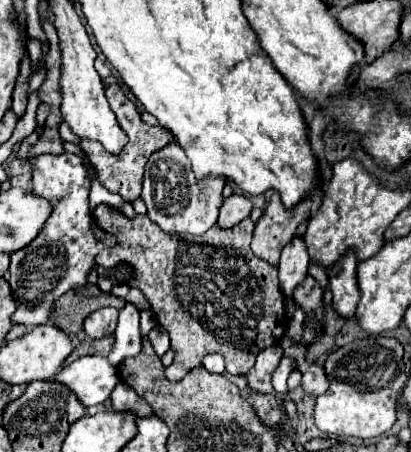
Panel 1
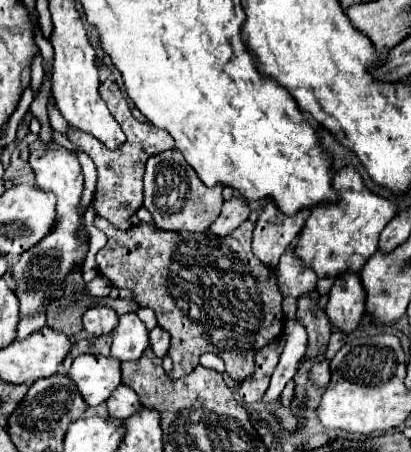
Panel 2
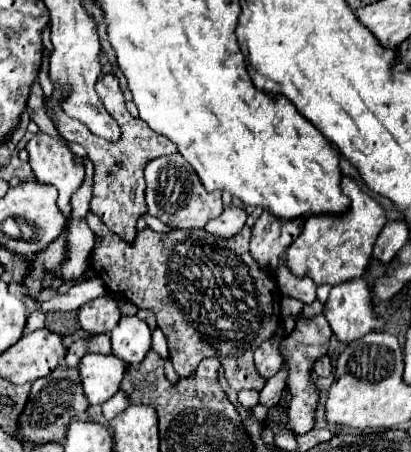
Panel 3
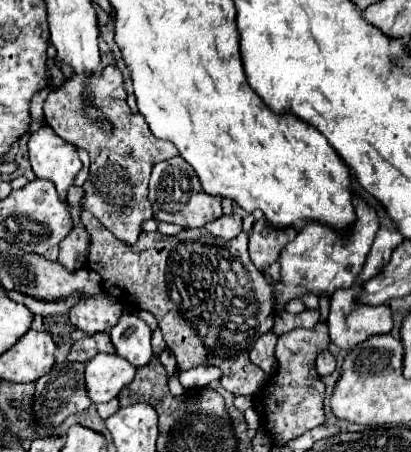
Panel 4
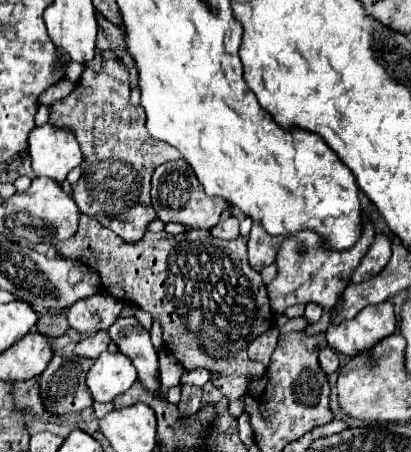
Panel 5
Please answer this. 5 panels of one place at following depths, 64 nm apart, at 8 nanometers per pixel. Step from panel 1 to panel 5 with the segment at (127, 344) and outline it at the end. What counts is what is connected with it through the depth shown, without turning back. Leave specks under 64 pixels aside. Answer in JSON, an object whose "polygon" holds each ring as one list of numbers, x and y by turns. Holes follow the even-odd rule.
{"polygon":[[118,318,108,328,110,338,122,354,130,356,138,370,138,382,148,392,162,392,158,376,158,352,150,342,148,330,144,330,136,318]]}

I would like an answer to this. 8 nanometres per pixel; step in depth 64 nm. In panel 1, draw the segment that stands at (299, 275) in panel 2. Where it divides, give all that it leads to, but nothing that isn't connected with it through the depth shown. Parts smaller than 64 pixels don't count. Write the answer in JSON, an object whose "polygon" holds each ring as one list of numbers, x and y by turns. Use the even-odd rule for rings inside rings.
{"polygon":[[300,236,292,238,288,246,284,246,278,272,280,272,280,290,286,296,292,296,296,286,304,282,308,276,308,254,306,254,306,244,302,242]]}

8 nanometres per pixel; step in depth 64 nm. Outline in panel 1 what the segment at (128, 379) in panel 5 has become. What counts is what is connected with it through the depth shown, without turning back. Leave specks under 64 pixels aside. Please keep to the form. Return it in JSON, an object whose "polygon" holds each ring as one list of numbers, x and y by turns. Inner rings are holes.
{"polygon":[[82,356,64,366,54,380,74,390,84,406,96,406,110,398,114,386,120,382,120,376,118,368,104,356]]}

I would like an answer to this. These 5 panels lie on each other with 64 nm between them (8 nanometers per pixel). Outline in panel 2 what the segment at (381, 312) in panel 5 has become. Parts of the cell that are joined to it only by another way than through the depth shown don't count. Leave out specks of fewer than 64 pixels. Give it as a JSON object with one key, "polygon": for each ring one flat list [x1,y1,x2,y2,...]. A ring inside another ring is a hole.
{"polygon":[[348,272,334,280,324,312,330,324,344,334,352,334,360,328,364,316,364,286,356,274]]}

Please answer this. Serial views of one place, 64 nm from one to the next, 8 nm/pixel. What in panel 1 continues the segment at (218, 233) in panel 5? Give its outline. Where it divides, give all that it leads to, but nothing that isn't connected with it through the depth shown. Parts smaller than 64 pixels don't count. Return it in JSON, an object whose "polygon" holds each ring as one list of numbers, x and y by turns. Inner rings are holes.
{"polygon":[[232,194,230,198,224,200,224,204,222,204,222,208,220,208,218,226,220,226,220,228,232,228,232,226,240,224,244,218,248,218,250,212,252,212,252,202,250,202,250,198]]}

